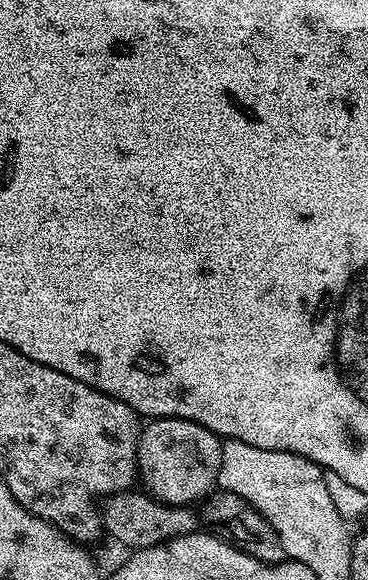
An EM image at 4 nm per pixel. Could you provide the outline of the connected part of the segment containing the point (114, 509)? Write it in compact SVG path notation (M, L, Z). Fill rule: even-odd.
M134 492L113 493L111 497L105 498L100 505L105 536L119 541L126 551L156 547L165 541L193 533L199 528L199 514L191 506L169 505L163 501L154 500L145 492Z

